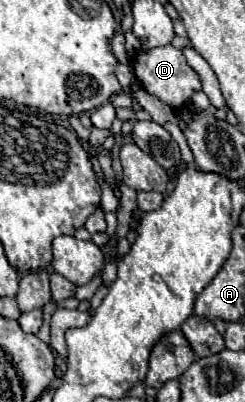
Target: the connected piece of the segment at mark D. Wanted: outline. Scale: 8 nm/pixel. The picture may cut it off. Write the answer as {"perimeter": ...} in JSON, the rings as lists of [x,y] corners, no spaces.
{"perimeter":[[[165,45],[165,47],[151,49],[151,51],[143,51],[143,53],[139,53],[139,55],[133,59],[131,65],[133,65],[135,77],[137,77],[137,81],[141,83],[141,87],[143,87],[149,95],[161,99],[165,105],[169,105],[169,107],[173,107],[173,109],[179,109],[179,107],[183,107],[185,103],[189,103],[191,95],[201,89],[201,83],[199,83],[197,73],[187,65],[185,55],[183,55],[179,49],[175,49],[173,45]]]}

